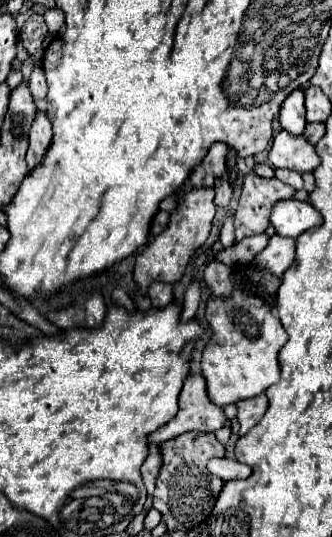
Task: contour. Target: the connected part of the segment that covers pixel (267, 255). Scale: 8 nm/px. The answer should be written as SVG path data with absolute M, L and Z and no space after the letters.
M272 235L264 251L254 257L254 267L262 267L262 271L270 271L270 275L282 275L290 269L296 257L294 239L286 239L280 235Z

